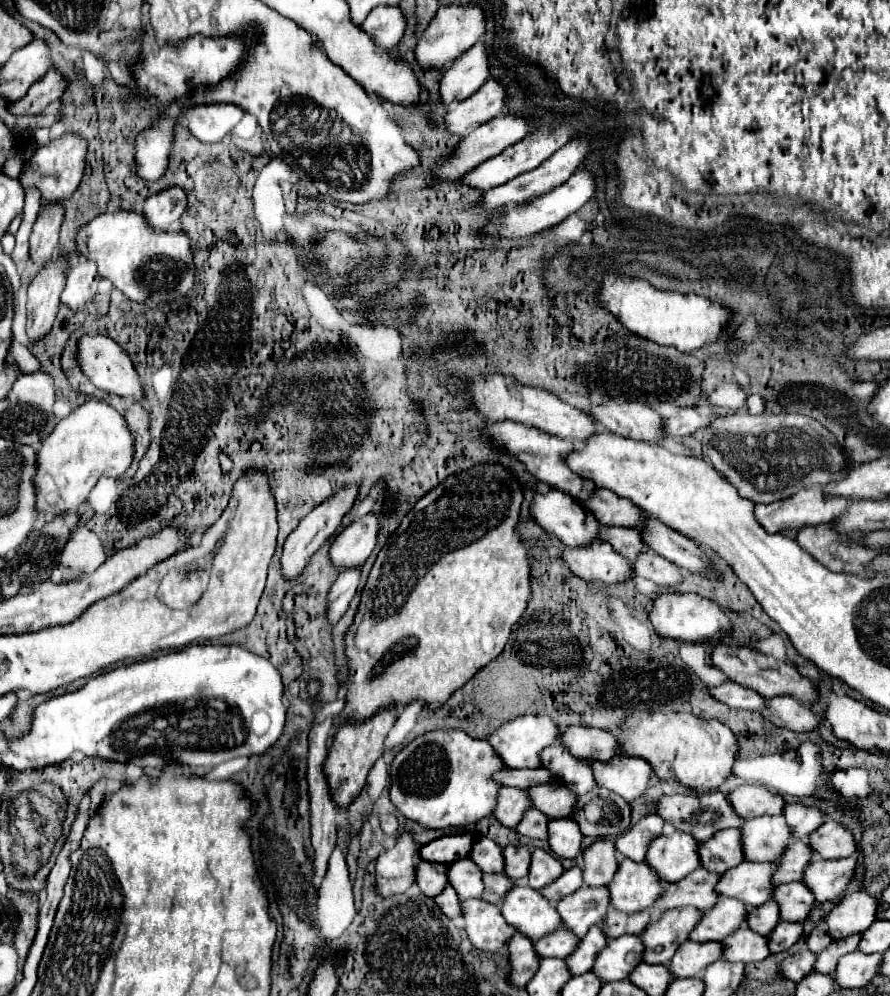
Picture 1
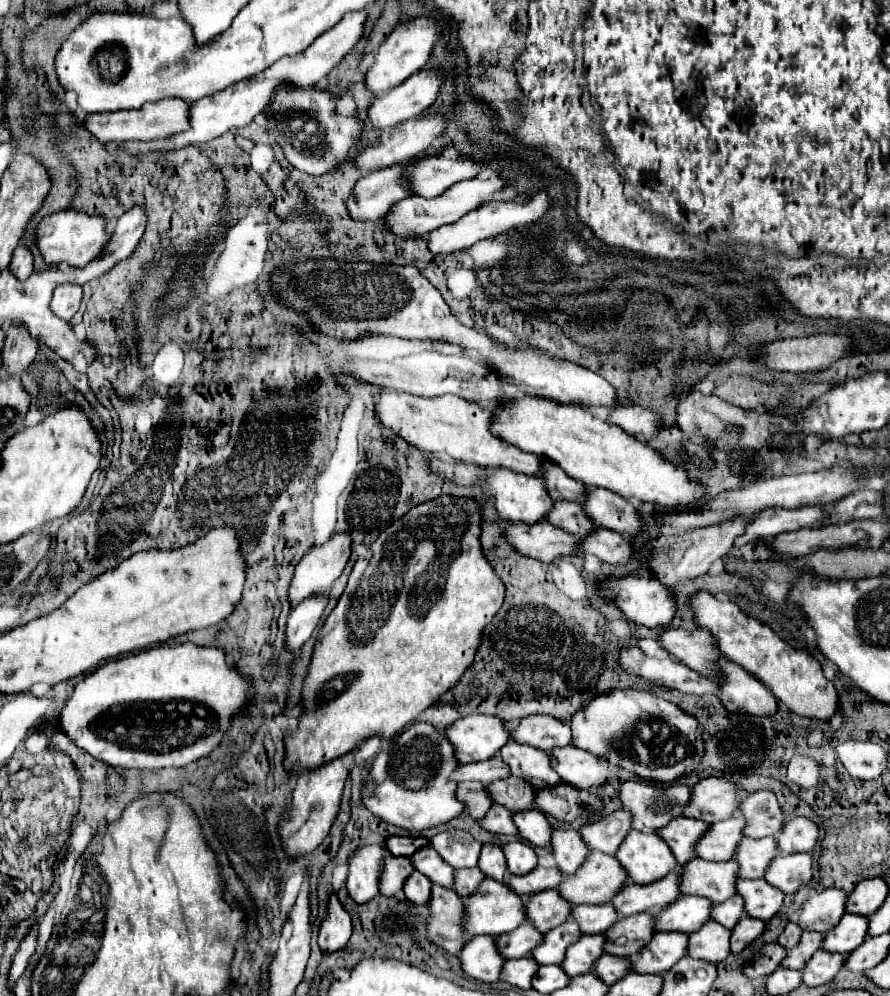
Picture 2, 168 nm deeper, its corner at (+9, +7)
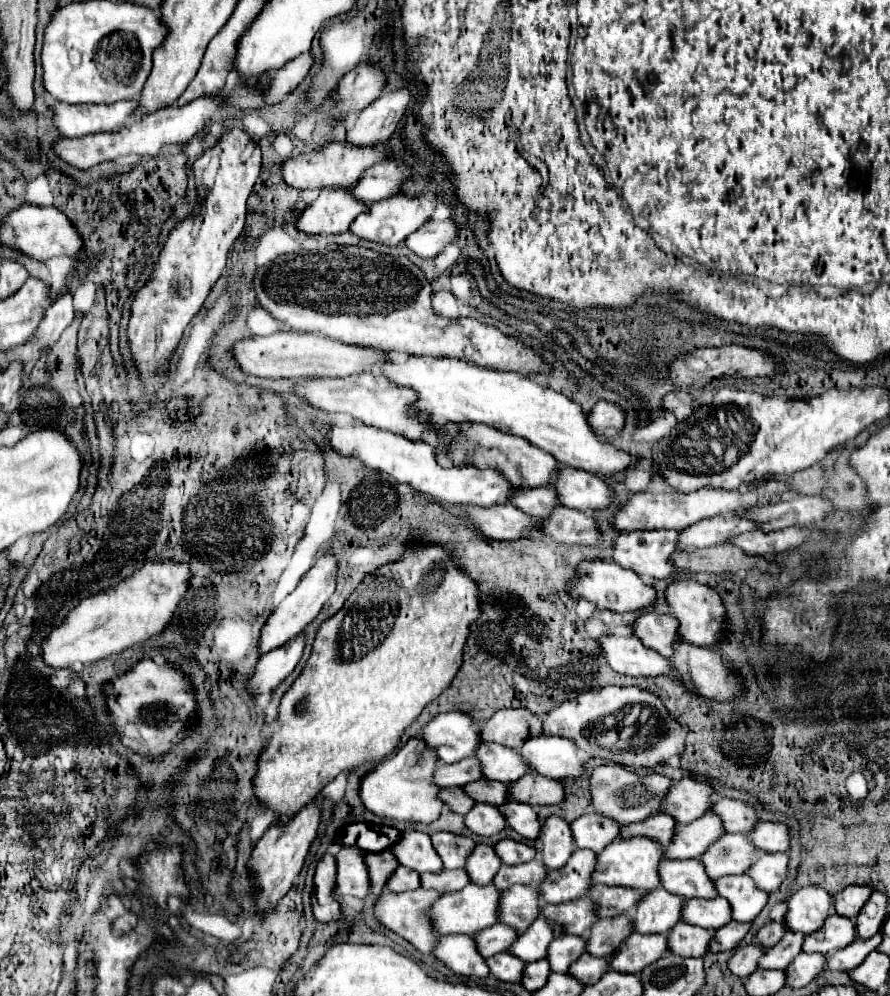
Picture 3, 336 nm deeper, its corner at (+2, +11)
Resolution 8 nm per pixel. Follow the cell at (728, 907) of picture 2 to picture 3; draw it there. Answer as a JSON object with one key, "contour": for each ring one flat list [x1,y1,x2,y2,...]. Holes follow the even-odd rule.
{"contour":[[691,898,683,902,681,922,717,930,731,922,731,906,727,906,725,898]]}

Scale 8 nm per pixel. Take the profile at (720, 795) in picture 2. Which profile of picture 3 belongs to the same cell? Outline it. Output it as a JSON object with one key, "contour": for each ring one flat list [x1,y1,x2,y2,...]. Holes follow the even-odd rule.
{"contour":[[687,776,667,790,667,802,663,802,661,812,671,814,681,824,687,824,711,812,711,796,713,790,707,782]]}

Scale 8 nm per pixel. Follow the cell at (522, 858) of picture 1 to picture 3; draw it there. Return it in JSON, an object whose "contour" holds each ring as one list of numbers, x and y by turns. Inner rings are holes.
{"contour":[[477,844,465,862,467,876,471,878,471,884,477,884,477,886,489,884,493,880,495,872,499,870,499,866,501,866,499,856,487,844]]}

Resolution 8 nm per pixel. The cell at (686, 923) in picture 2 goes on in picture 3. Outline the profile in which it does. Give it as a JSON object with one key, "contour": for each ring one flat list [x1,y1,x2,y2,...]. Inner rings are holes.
{"contour":[[657,886,647,892,635,906,633,930,639,934,667,934,681,918,683,900,675,894,669,894,665,888]]}

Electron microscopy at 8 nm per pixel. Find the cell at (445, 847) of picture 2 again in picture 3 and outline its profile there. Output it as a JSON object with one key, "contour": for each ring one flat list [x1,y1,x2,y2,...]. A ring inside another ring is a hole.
{"contour":[[437,832,431,834,431,844,435,846,435,852,441,856,445,868,463,868,469,852,473,850,475,842,465,836,449,834,449,832]]}

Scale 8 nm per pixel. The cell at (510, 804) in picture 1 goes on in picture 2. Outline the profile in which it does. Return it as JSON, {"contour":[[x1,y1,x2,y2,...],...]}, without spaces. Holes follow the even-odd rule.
{"contour":[[460,782,456,796,466,804,468,814,476,820,484,818,484,814,488,814,488,810,492,808,492,798,488,798,482,782]]}

